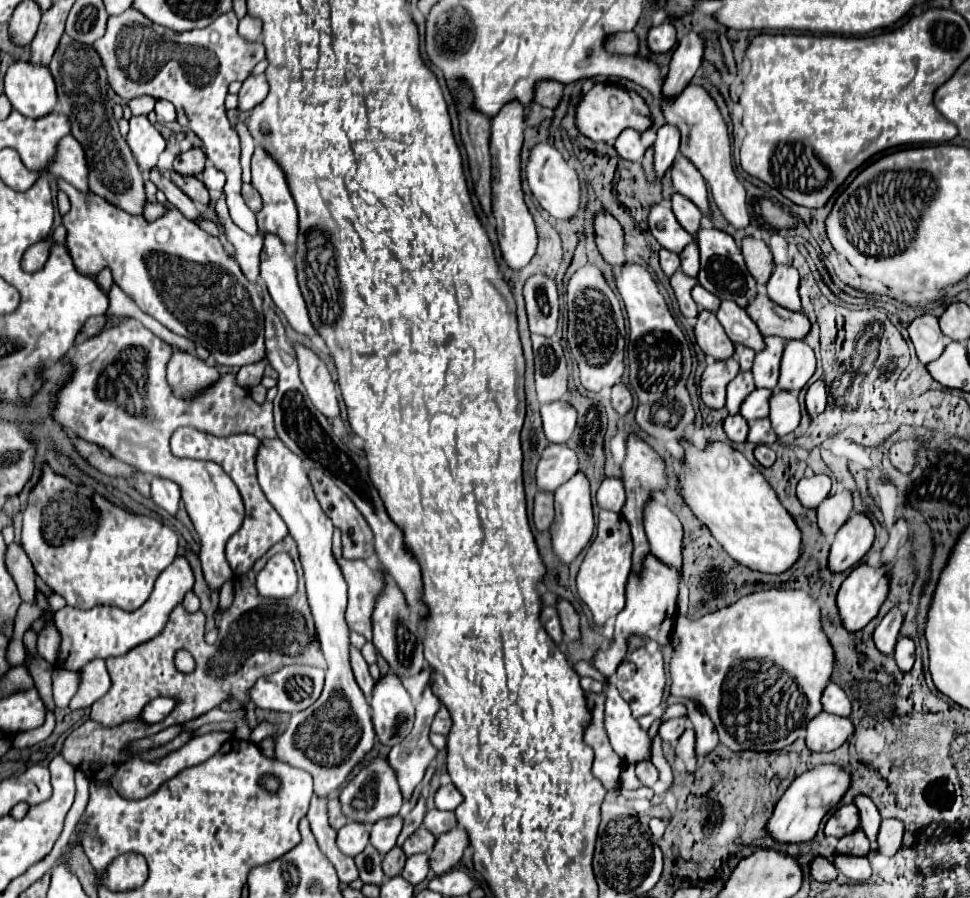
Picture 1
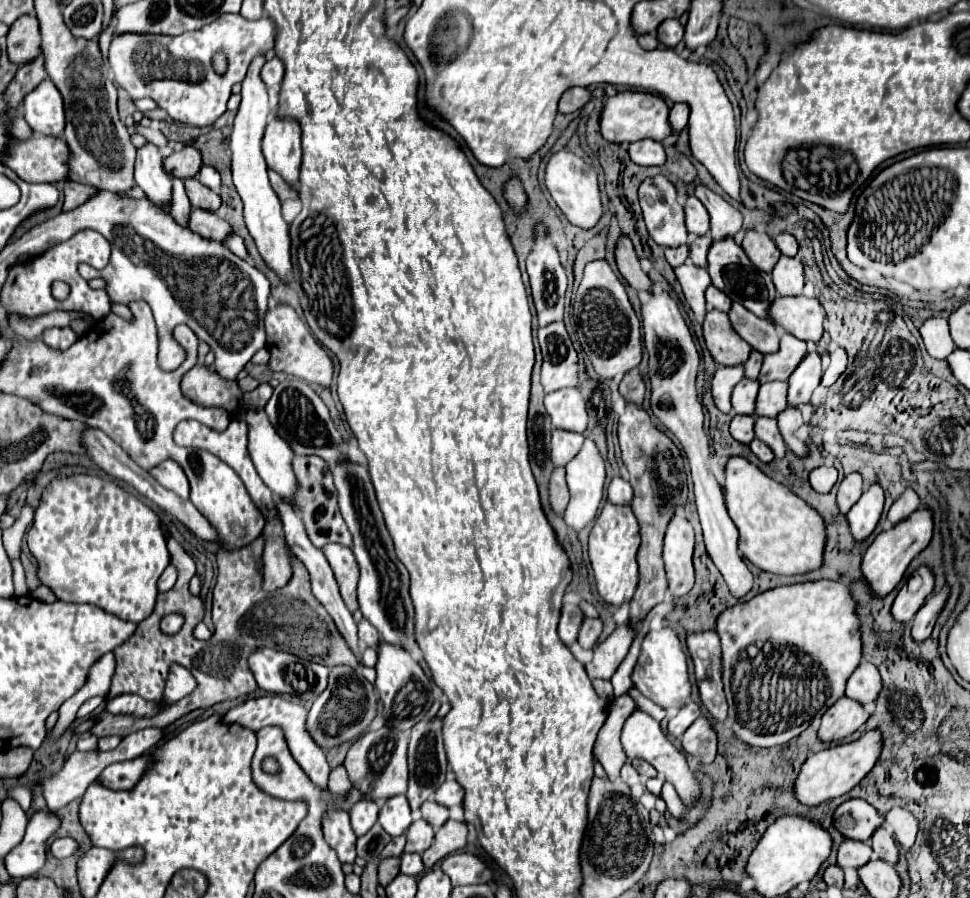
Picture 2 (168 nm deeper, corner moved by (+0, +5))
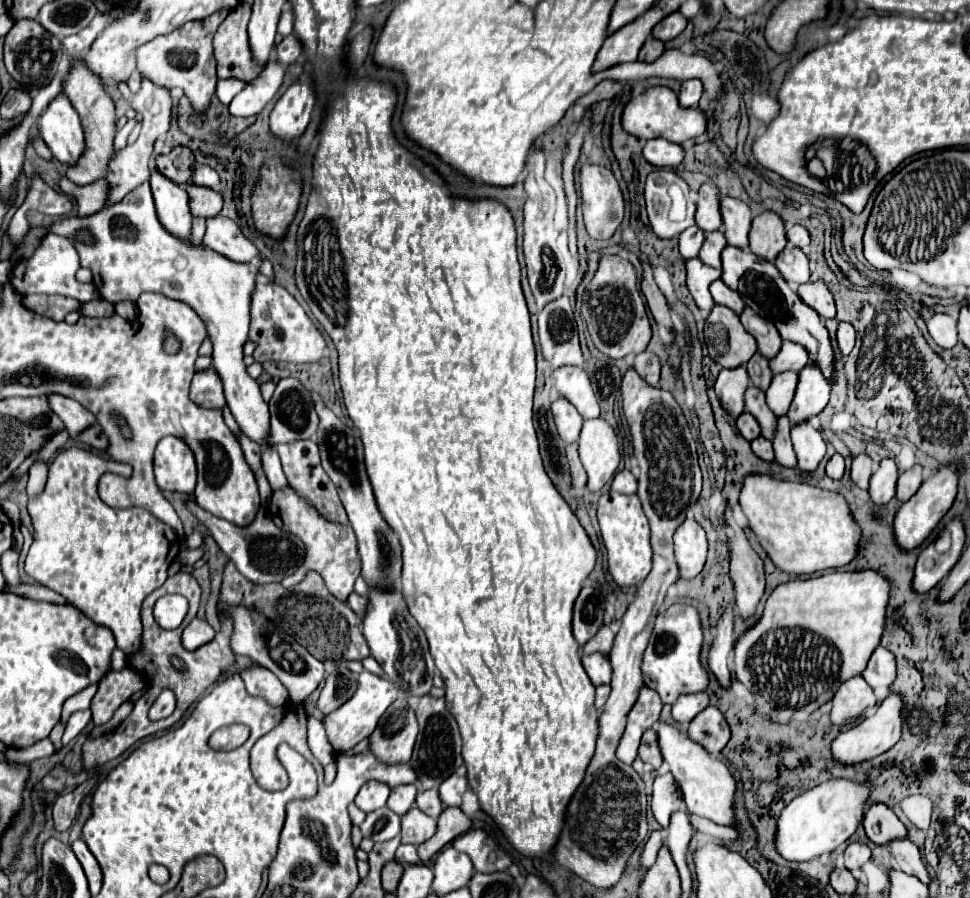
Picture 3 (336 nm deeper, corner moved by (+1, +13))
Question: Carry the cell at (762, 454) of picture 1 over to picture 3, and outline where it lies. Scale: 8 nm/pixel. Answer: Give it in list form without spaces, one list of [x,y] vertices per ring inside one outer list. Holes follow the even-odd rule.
[[[759,437],[757,441],[751,441],[751,449],[763,461],[773,461],[775,459],[773,457],[773,447],[771,447],[771,443],[765,437]]]

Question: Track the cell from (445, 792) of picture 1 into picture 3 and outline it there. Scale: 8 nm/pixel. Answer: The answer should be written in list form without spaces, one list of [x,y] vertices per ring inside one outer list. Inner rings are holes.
[[[451,775],[449,779],[445,779],[445,783],[441,783],[439,787],[439,797],[443,801],[443,805],[457,805],[461,807],[461,799],[463,793],[467,789],[467,777],[459,777],[459,775]]]

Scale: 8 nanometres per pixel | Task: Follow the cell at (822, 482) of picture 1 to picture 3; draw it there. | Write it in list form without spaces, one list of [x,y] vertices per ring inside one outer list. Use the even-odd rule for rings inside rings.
[[[835,453],[827,463],[827,475],[831,479],[841,479],[843,473],[845,473],[845,459],[839,453]]]

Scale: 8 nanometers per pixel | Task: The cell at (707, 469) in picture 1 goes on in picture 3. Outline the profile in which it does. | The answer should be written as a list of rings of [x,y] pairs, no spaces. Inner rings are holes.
[[[747,477],[739,503],[761,547],[769,553],[775,567],[785,573],[811,575],[845,567],[857,557],[861,527],[841,493],[807,483],[773,481],[773,477]]]

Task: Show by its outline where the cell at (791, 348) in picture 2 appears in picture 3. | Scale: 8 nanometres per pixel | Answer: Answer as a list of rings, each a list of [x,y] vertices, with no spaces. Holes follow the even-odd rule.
[[[785,341],[777,357],[769,361],[775,375],[783,371],[801,371],[807,363],[809,363],[809,355],[805,353],[805,349],[801,349],[801,345],[793,345],[791,341]]]

